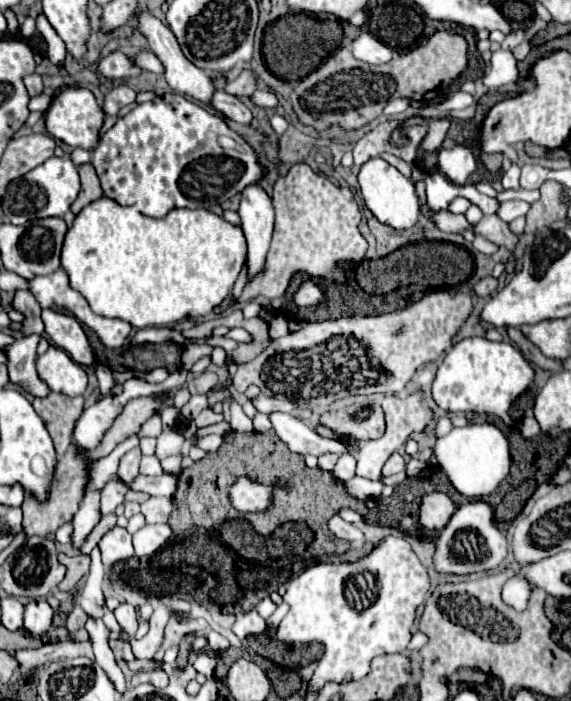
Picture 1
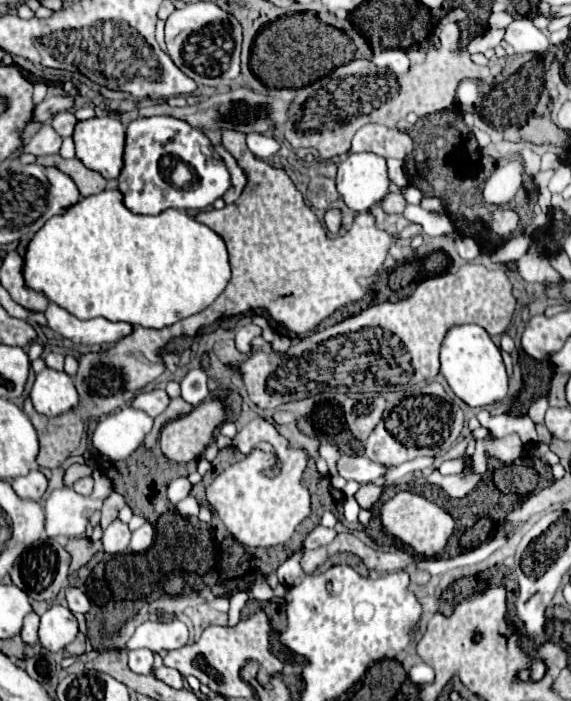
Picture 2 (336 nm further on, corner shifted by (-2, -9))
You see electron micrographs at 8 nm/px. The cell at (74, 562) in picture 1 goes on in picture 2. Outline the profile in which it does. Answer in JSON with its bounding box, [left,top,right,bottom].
[66,538,92,572]

